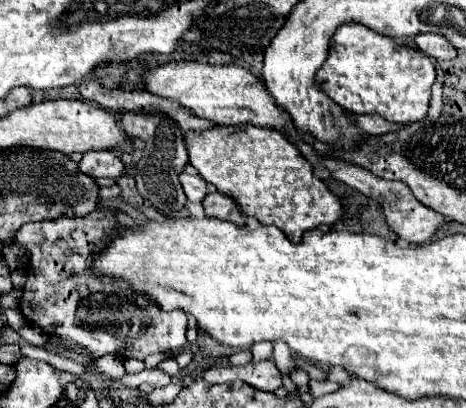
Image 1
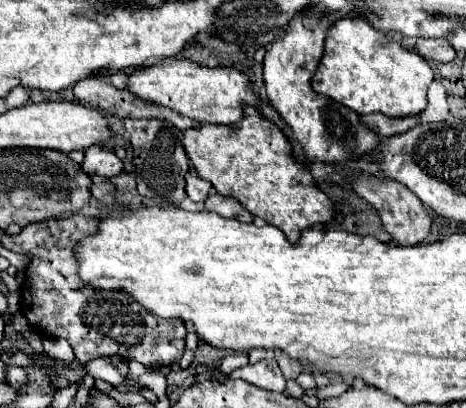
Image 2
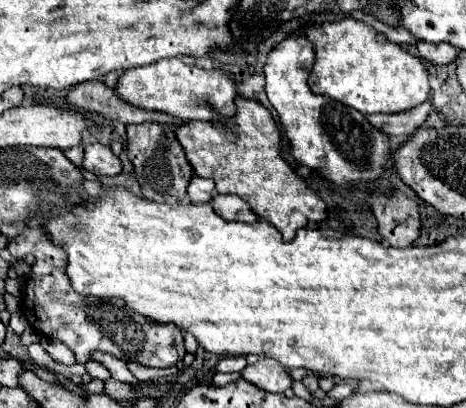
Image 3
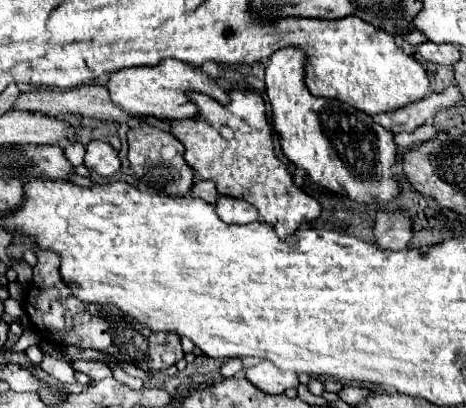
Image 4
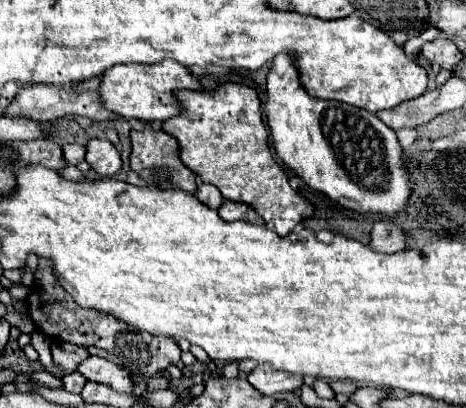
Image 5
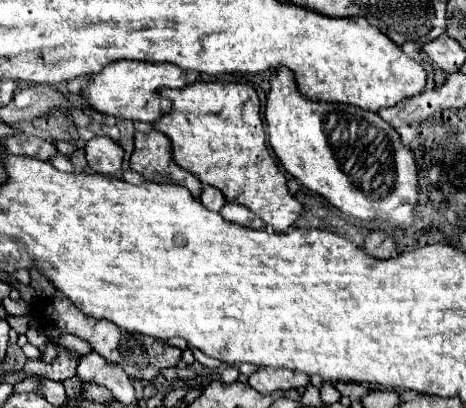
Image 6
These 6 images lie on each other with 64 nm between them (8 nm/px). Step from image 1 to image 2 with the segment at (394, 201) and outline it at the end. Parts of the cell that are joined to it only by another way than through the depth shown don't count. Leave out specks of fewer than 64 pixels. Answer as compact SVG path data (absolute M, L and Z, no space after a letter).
M360 176L360 178L354 178L354 190L378 212L380 222L382 222L384 230L392 236L394 244L414 246L428 236L432 216L430 216L428 208L420 202L420 198L414 196L404 184L394 182L394 180L380 180L374 176Z

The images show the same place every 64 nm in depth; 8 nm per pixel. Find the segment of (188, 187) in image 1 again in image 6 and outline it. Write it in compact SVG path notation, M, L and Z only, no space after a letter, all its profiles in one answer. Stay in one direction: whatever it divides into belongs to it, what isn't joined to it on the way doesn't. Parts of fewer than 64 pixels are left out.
M206 186L206 188L202 190L200 202L202 202L208 210L212 210L212 212L220 212L220 208L226 204L224 196L222 196L216 188L212 188L212 186Z

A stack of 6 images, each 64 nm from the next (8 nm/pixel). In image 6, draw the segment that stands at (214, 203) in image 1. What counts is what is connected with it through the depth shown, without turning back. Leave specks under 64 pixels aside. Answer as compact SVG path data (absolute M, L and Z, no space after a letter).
M224 204L224 208L220 210L222 218L228 220L228 222L234 222L238 226L244 226L244 228L254 228L254 230L264 230L264 222L252 214L248 208L240 206L240 204Z

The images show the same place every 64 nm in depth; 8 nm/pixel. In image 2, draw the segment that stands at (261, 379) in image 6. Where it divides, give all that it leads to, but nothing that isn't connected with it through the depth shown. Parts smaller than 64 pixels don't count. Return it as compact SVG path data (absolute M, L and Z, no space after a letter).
M266 358L256 364L242 366L242 368L234 370L230 374L230 378L242 378L258 388L264 388L264 390L274 390L274 392L286 390L286 378L282 376L278 362L274 358Z

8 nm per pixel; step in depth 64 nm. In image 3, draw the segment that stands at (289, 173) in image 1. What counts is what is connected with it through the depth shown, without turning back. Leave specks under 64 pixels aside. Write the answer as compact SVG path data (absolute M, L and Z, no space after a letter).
M238 96L234 116L212 122L186 122L176 128L176 138L184 146L196 176L214 180L220 194L244 198L262 220L270 222L282 234L284 240L292 240L296 230L304 228L308 222L326 218L326 204L278 154L280 132L270 110L258 100Z

